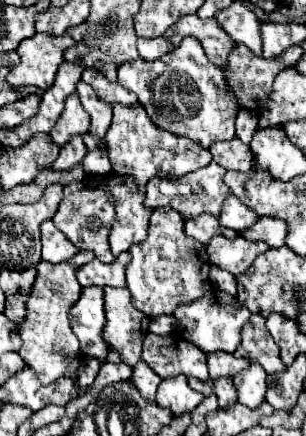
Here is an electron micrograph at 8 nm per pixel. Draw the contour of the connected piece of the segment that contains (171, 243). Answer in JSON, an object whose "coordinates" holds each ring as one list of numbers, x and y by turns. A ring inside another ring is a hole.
{"coordinates":[[170,206,154,210,150,216,146,240,134,244,128,252,132,260,126,268,126,288,132,294,132,306,144,312,148,318,172,314,176,306,210,294,210,264,206,248,204,244,194,242,194,238,186,236,182,214,170,210]]}

